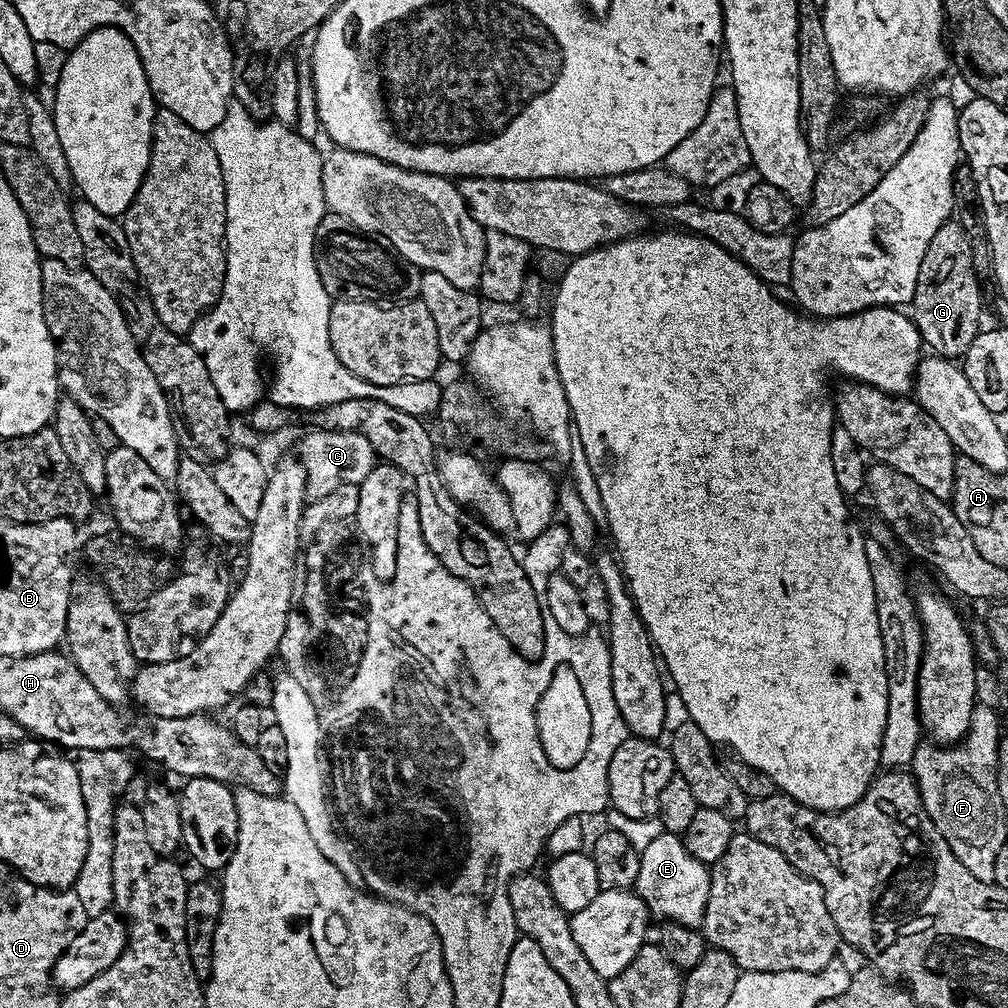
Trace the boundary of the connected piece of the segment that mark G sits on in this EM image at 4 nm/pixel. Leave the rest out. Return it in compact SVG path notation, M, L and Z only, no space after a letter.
M946 222L942 226L938 226L938 234L934 234L934 238L930 238L930 246L926 246L926 254L922 254L922 266L918 270L918 282L914 286L914 298L910 305L910 315L914 323L916 323L917 330L920 331L921 341L925 345L928 344L933 353L941 358L960 358L963 357L965 350L970 346L970 342L974 342L974 338L982 330L980 324L980 280L976 277L976 264L972 261L972 240L968 237L968 232L960 224L952 224L953 222Z

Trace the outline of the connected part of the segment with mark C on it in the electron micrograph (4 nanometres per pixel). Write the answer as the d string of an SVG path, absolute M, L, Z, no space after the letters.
M311 431L301 438L298 453L298 459L304 465L306 474L304 491L308 500L322 498L330 494L330 490L338 490L338 486L343 484L360 485L378 463L374 446L361 432Z

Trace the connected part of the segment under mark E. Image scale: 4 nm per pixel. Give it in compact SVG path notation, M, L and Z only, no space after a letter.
M660 832L658 838L639 853L640 865L634 891L642 898L649 913L653 917L661 916L659 919L664 922L680 923L695 929L701 927L709 900L709 867L686 850L683 839L677 833Z

